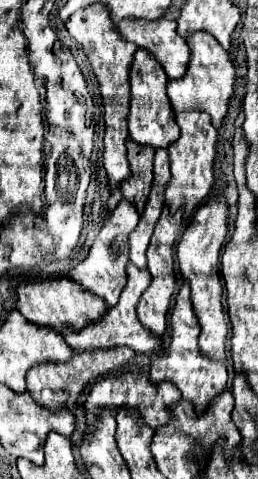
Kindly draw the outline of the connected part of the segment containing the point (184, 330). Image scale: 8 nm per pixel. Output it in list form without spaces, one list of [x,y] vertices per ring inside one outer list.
[[[186,280],[176,296],[174,310],[170,314],[170,328],[172,328],[172,334],[170,334],[168,346],[158,358],[150,362],[150,382],[158,384],[162,380],[172,380],[180,388],[182,398],[190,400],[196,412],[204,412],[210,400],[222,394],[226,388],[226,362],[218,362],[200,354],[200,348],[198,348],[200,324],[196,322],[196,314],[192,310],[192,300],[190,300],[190,290]]]

